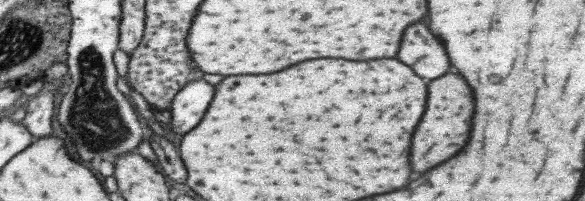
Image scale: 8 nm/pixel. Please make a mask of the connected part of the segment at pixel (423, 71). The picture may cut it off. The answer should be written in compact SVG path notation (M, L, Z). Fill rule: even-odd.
M415 23L407 27L407 31L403 31L397 59L407 67L411 67L415 75L423 79L441 77L449 69L441 43L433 39L433 35L425 29L423 23Z

